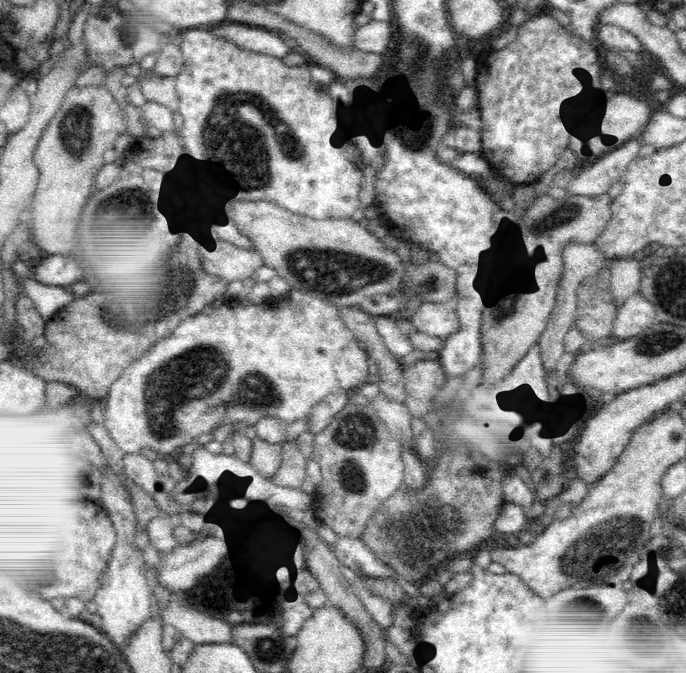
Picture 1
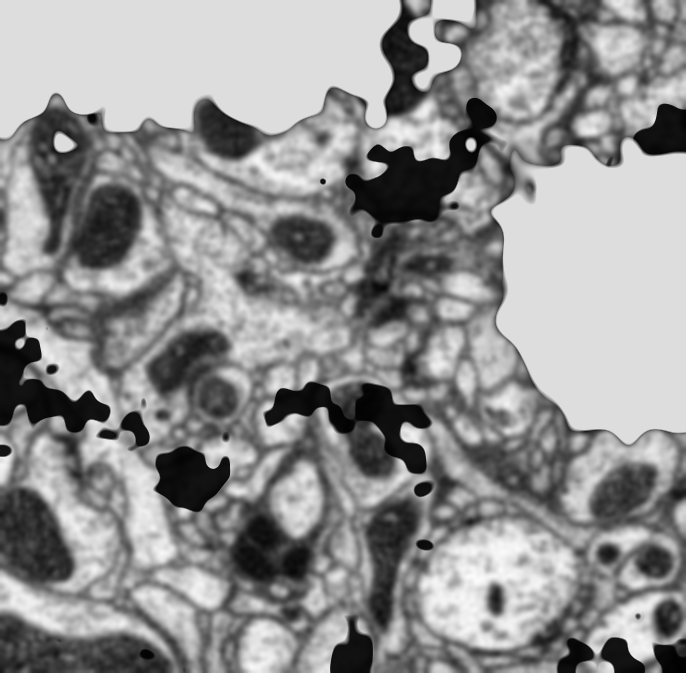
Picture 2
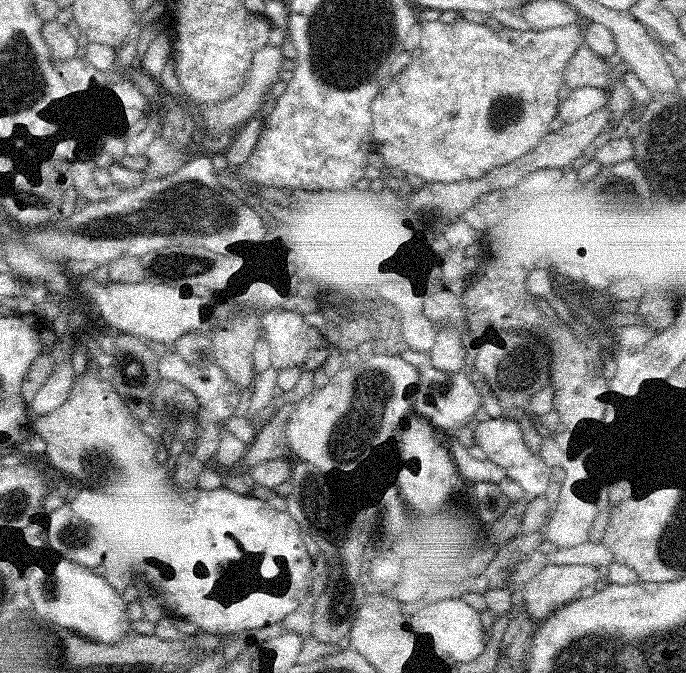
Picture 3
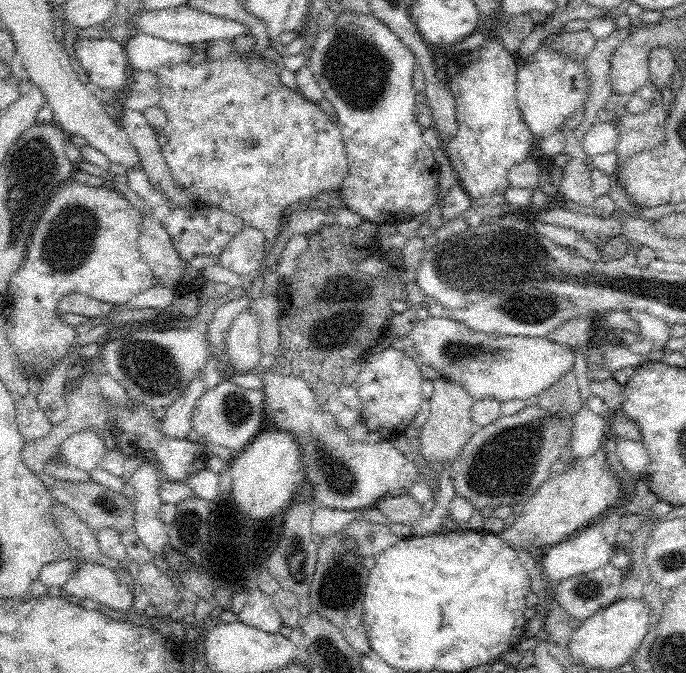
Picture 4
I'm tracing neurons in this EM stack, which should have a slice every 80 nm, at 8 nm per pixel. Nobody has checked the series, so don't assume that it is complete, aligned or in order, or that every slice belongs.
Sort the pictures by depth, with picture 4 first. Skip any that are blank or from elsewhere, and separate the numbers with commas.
4, 3, 2, 1

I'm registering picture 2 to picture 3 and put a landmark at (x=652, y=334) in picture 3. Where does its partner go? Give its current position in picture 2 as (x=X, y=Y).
(x=75, y=349)

